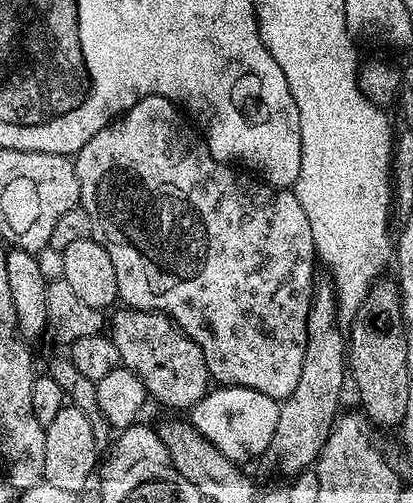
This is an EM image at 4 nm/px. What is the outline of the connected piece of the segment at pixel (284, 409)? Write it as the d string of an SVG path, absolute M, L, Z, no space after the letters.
M327 281L316 282L307 318L307 344L301 377L297 381L297 389L293 389L293 393L289 393L289 397L279 403L277 429L265 456L266 462L276 463L280 473L286 477L300 475L314 464L340 414L338 398L342 379L349 375L349 368L345 335L339 330L341 324L337 318L335 288Z

